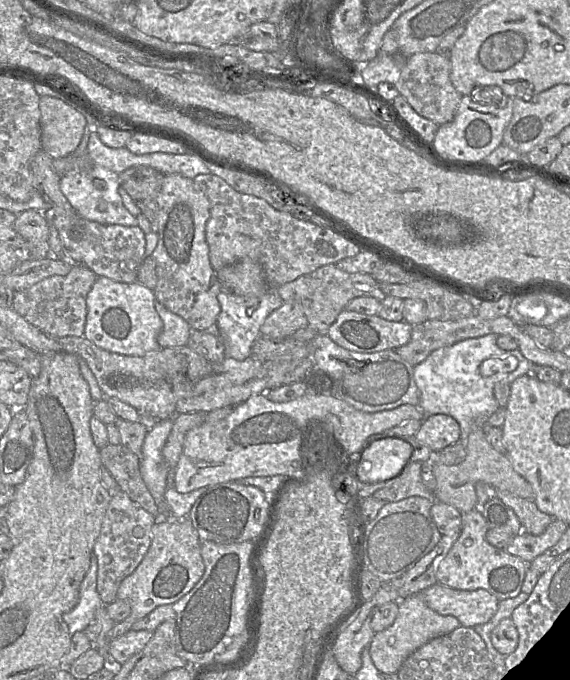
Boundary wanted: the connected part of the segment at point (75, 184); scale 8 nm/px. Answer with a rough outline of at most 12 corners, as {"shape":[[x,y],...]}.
{"shape":[[95,165],[67,172],[60,190],[76,213],[137,226],[118,192],[119,174]]}

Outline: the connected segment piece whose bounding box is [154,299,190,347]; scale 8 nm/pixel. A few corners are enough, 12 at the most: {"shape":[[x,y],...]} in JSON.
{"shape":[[156,299],[161,347],[187,345],[189,324]]}

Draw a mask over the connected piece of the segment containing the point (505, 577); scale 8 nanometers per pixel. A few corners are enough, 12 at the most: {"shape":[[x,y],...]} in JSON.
{"shape":[[480,507],[461,513],[437,583],[519,595],[529,565],[487,542]]}

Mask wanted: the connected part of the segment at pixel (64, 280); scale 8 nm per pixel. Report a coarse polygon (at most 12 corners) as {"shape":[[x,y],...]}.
{"shape":[[77,263],[16,290],[12,308],[58,337],[84,336],[97,277]]}

